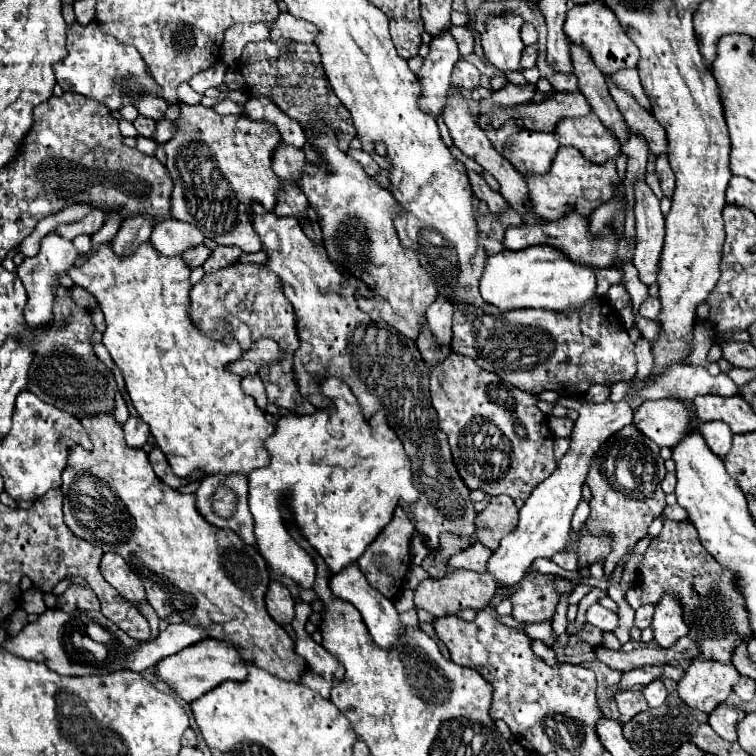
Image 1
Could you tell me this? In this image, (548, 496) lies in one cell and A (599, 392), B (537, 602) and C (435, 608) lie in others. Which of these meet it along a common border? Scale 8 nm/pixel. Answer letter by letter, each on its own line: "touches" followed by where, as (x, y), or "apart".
A: touches (592, 402)
B: touches (520, 578)
C: touches (493, 578)

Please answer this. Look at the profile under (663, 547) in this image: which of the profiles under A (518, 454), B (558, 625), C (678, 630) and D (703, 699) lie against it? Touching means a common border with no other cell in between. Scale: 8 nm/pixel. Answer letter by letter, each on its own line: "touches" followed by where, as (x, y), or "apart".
A: apart
B: apart
C: touches (680, 609)
D: touches (714, 660)

